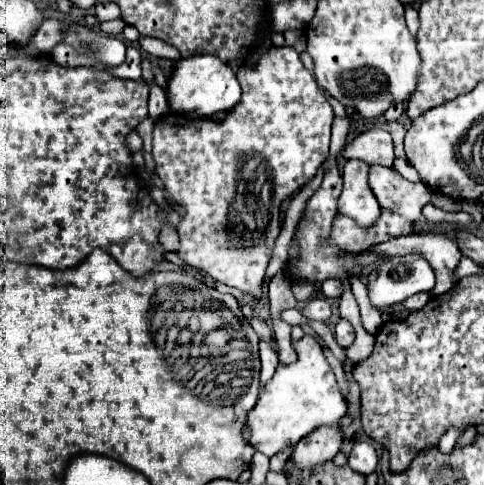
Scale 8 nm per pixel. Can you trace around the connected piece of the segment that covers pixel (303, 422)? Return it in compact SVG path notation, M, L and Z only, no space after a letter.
M305 335L301 341L293 343L293 347L297 351L297 361L293 365L277 367L273 379L265 385L257 405L247 417L251 427L249 443L267 457L273 457L285 449L293 449L301 437L309 435L317 427L337 427L341 417L347 413L347 401L339 393L321 343L315 337Z

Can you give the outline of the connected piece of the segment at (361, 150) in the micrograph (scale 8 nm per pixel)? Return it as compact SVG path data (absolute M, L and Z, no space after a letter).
M369 129L361 133L345 147L341 155L345 155L347 159L361 159L361 161L377 163L385 167L391 167L395 161L391 135L383 129Z

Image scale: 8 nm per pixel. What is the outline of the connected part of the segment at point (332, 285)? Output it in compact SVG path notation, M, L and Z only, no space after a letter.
M327 279L321 283L321 291L325 297L339 297L343 293L343 285L337 279Z

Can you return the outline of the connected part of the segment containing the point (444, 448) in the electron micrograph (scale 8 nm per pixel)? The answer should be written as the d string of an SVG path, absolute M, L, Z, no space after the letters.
M449 429L445 435L441 438L438 444L439 450L444 454L449 454L452 452L456 441L459 436L465 432L465 429Z

